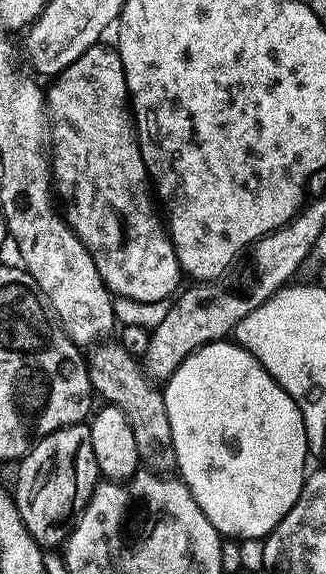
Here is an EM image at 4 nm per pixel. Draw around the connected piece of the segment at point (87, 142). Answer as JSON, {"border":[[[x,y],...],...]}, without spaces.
{"border":[[[97,44],[82,52],[74,64],[55,75],[53,82],[56,83],[47,87],[54,194],[62,207],[65,222],[90,252],[106,289],[112,291],[116,298],[168,302],[181,289],[182,271],[172,237],[154,201],[148,169],[142,160],[120,53],[111,45],[104,45]]]}

